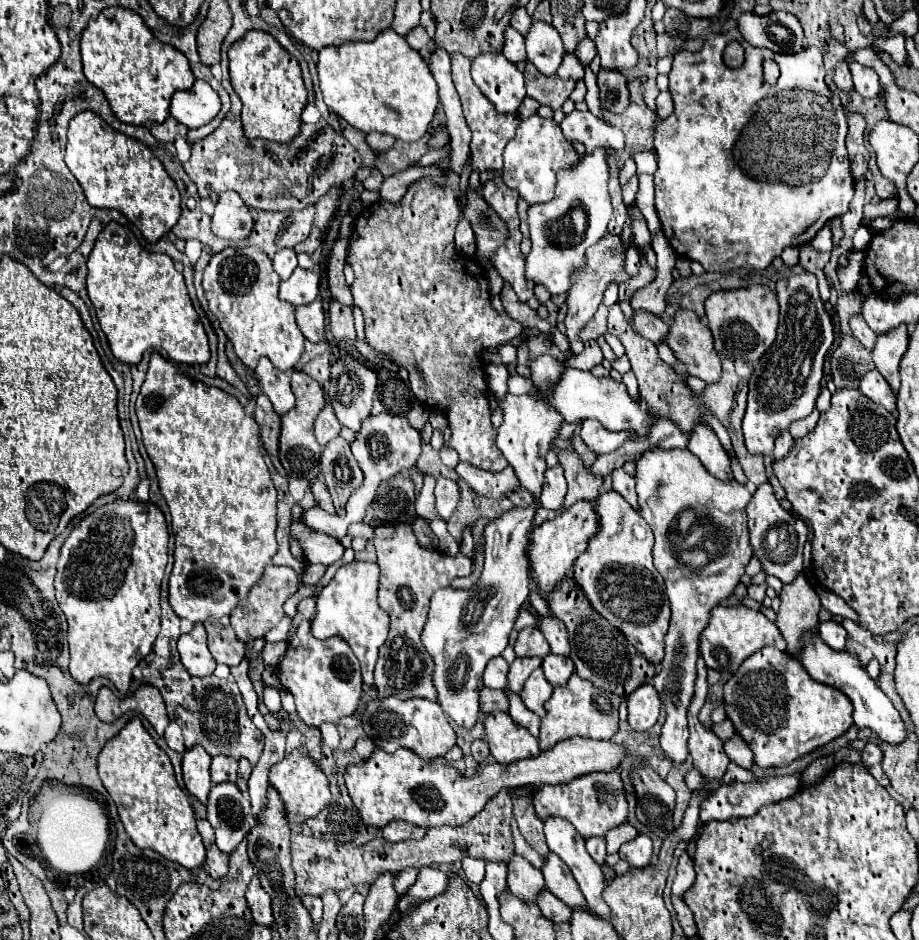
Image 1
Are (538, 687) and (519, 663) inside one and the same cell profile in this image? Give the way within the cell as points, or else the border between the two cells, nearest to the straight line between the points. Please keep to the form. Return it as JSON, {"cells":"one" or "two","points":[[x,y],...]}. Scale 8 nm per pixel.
{"cells":"two","points":[[520,695],[526,680],[528,680],[536,668],[541,667]]}

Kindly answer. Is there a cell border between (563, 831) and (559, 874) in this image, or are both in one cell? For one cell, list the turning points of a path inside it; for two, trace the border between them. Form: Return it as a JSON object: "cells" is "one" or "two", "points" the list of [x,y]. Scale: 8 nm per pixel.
{"cells":"two","points":[[549,851],[556,853],[572,871],[572,876],[586,899],[587,910]]}

